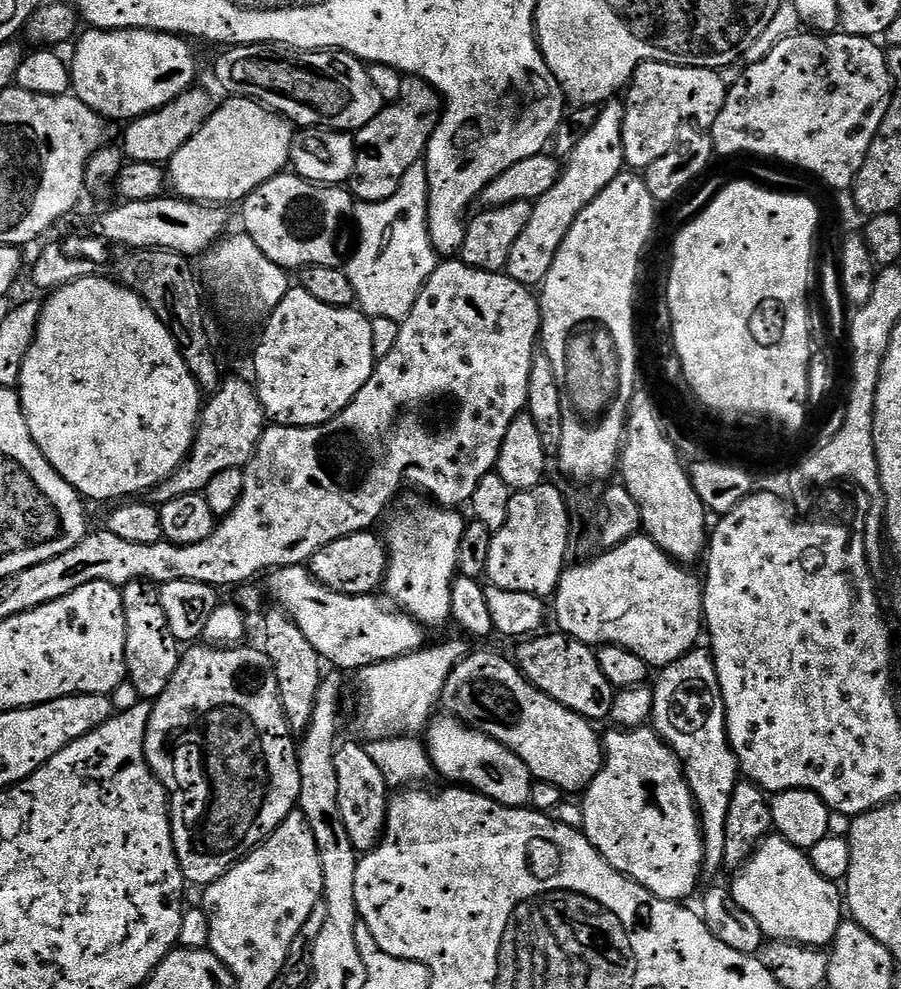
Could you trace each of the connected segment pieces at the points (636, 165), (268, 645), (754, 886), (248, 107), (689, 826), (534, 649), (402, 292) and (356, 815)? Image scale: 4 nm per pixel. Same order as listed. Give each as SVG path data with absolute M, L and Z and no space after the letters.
M648 60L636 67L632 82L626 89L624 106L624 125L622 126L622 146L624 147L624 163L629 169L643 170L650 162L658 162L662 154L666 154L680 139L680 131L688 125L710 126L718 118L728 97L729 85L719 71L710 68L687 68Z
M273 607L273 612L264 616L264 644L262 650L274 666L278 678L278 694L282 710L286 714L288 730L293 734L302 734L310 726L310 714L314 714L314 702L318 698L318 686L326 675L325 665L320 659L318 650L306 642L306 634L298 630L296 621L283 608Z
M770 834L760 843L753 856L735 873L730 883L730 891L734 902L746 910L746 914L754 917L760 929L769 941L785 940L791 944L805 944L811 948L824 948L831 945L842 919L842 892L837 881L822 878L818 870L810 862L807 851L796 848L786 838Z
M234 96L225 99L225 104L213 111L212 117L205 122L202 130L198 130L198 134L194 134L194 138L190 138L190 142L186 142L186 146L182 146L182 150L178 150L178 154L174 154L172 159L166 165L167 175L170 177L170 184L174 189L177 197L185 200L195 200L201 204L210 204L213 206L229 206L235 202L243 202L248 195L251 194L258 186L262 186L270 178L281 175L289 167L292 159L292 138L294 135L294 128L289 121L285 120L278 112L273 112L271 108L266 108L264 105L257 102L257 100L248 100L245 96Z
M651 727L626 728L623 730L612 730L609 736L605 735L602 740L604 746L604 765L602 770L594 778L594 782L583 793L584 799L584 824L582 831L588 840L600 851L602 858L614 866L623 876L629 876L634 882L638 882L650 894L654 894L663 900L674 900L677 902L687 901L687 896L696 888L696 883L702 877L704 866L704 835L700 832L700 818L696 810L696 803L692 797L692 791L687 780L684 779L684 767L680 764L680 759L672 753L667 742L658 735Z
M563 634L544 635L525 639L521 643L524 645L514 655L515 663L525 678L535 688L554 698L554 702L566 706L574 714L593 722L607 721L612 715L617 689L610 682L606 682L606 674L602 674L602 666L598 666L593 645L583 644L581 640Z
M423 163L410 166L410 170L406 170L402 178L402 186L398 186L398 190L390 194L390 198L373 204L357 203L354 208L354 224L358 229L358 243L347 261L346 271L350 278L350 286L354 286L359 311L369 318L377 316L404 320L410 314L410 310L414 310L418 294L422 294L430 274L434 274L438 263L438 253L432 247L432 239L428 233L427 167Z
M341 743L336 750L334 770L338 770L338 806L342 806L342 822L346 822L346 834L350 834L350 842L356 848L357 853L369 852L380 843L380 837L384 835L384 823L388 820L390 789L386 778L382 778L382 770L374 766L374 758L370 758L368 749L363 743Z

